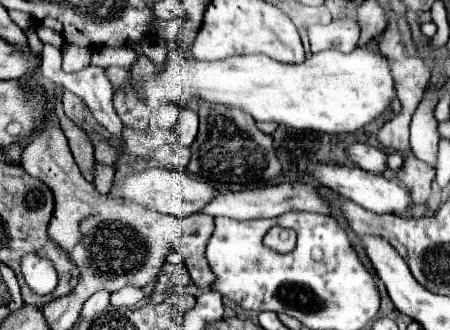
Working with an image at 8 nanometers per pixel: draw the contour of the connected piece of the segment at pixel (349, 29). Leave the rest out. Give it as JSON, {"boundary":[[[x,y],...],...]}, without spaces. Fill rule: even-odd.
{"boundary":[[[353,19],[309,27],[309,41],[311,41],[313,53],[323,49],[337,49],[337,51],[349,53],[355,49],[357,39],[359,39],[359,27]]]}

